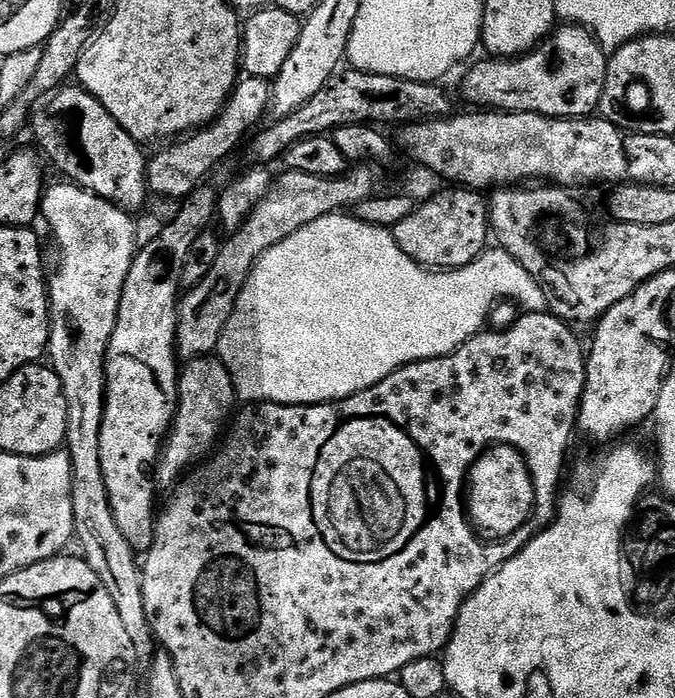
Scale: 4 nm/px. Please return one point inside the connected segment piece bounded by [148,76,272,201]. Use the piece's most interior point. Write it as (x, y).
(177, 171)

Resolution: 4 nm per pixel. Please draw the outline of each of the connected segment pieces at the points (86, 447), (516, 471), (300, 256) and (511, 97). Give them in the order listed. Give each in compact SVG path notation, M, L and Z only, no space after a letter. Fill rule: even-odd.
M71 182L59 183L54 185L53 188L51 185L45 191L42 201L42 220L45 220L52 227L52 236L56 239L56 248L60 251L60 276L51 277L50 280L50 331L48 333L48 351L46 356L50 361L51 368L56 371L58 378L62 382L62 390L66 398L66 438L64 439L64 444L66 445L70 462L72 463L72 501L74 502L74 522L76 523L74 540L77 545L80 543L81 550L79 549L79 551L82 553L83 560L90 566L90 570L94 570L94 574L98 574L99 580L102 581L102 586L106 586L106 590L110 590L110 598L114 598L114 606L118 606L118 614L122 618L124 625L126 625L126 630L130 633L130 642L134 642L134 650L136 651L137 657L141 661L151 661L154 656L154 637L152 634L152 626L146 618L146 602L142 602L142 578L140 577L142 564L138 559L138 553L132 549L130 542L126 542L126 534L122 534L122 530L114 518L114 510L110 506L110 498L106 490L106 478L102 478L102 458L100 457L102 426L104 425L104 413L106 411L104 391L106 390L106 374L108 373L106 367L108 362L108 345L112 343L112 335L118 322L118 310L122 302L124 287L128 281L132 264L136 261L136 253L138 251L136 220L129 213L125 212L123 208L119 208L119 206L112 203L111 200L103 200L102 197L95 196L92 192L88 192L84 188L79 188L77 184Z
M497 445L485 451L469 471L466 508L473 528L483 541L502 540L516 533L531 519L535 499L529 468L516 448Z
M333 214L326 218L318 218L318 222L298 230L298 234L266 250L262 259L252 267L252 273L248 275L246 286L236 303L236 309L233 310L230 322L220 339L218 359L232 376L232 385L236 387L236 395L241 401L270 404L331 404L367 388L373 388L375 384L408 364L416 364L420 360L439 356L451 356L456 349L461 348L471 336L476 335L489 323L492 309L498 302L511 302L517 306L528 304L526 306L528 312L538 312L541 311L543 297L538 282L534 282L525 272L521 272L520 263L499 246L489 247L473 264L468 264L465 268L429 270L411 260L402 251L389 229L370 226L359 220L355 214Z
M560 26L540 45L538 50L515 58L484 58L464 76L464 96L480 110L497 112L533 112L555 116L558 120L588 118L600 107L602 90L606 86L608 56L596 37L587 28Z

